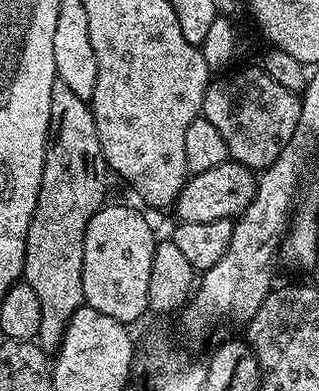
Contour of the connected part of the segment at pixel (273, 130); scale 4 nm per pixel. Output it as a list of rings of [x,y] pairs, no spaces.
[[[258,65],[247,66],[244,70],[234,70],[222,76],[212,77],[205,92],[202,117],[207,118],[209,124],[217,128],[217,132],[221,132],[230,161],[240,162],[253,171],[262,172],[275,163],[277,156],[281,156],[285,144],[289,144],[301,116],[301,98],[300,95],[289,92],[289,88],[281,88],[281,84],[276,84]]]

